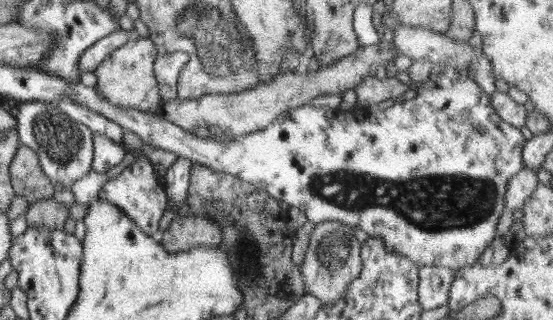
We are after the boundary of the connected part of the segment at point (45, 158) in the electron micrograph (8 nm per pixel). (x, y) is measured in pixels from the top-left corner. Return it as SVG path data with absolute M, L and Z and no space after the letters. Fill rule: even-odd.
M44 101L22 102L16 118L20 144L36 152L44 174L53 183L60 182L69 189L93 169L93 132L85 124L65 115L57 104Z

